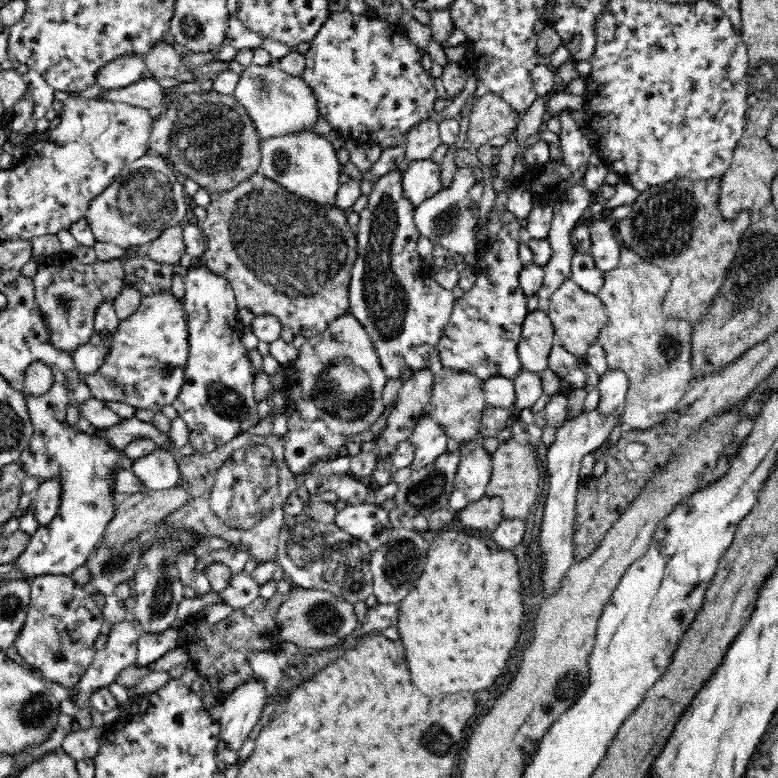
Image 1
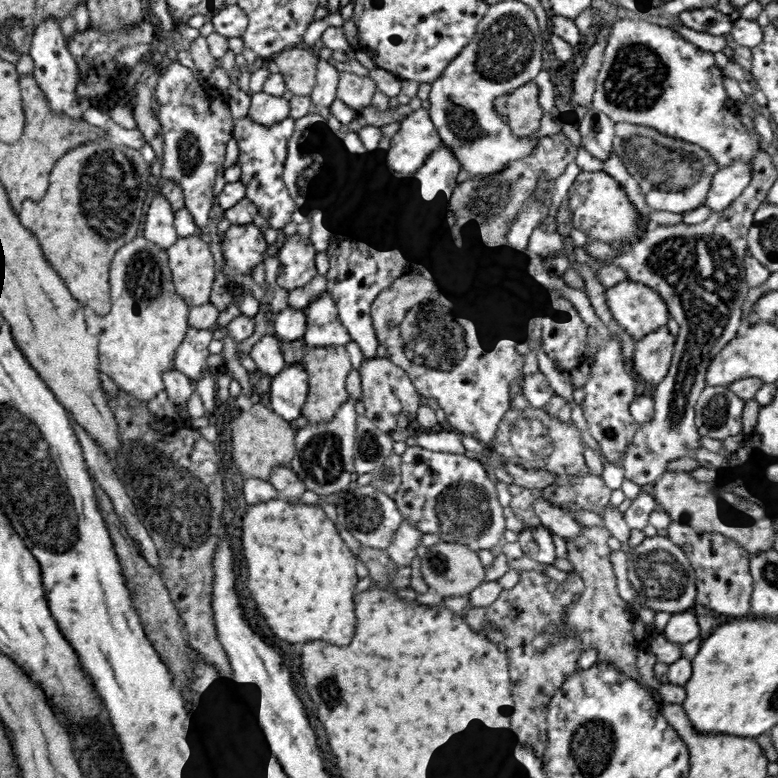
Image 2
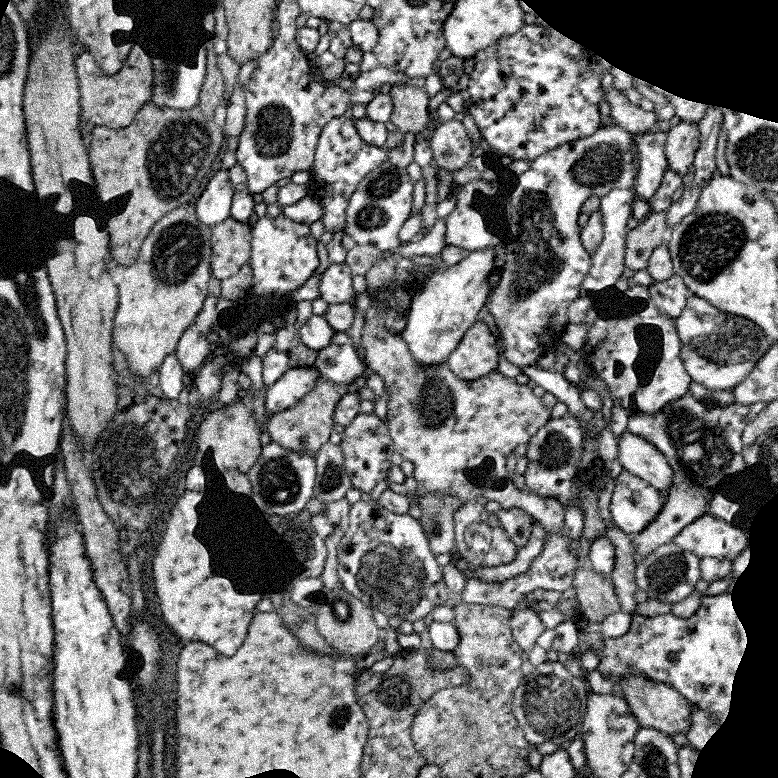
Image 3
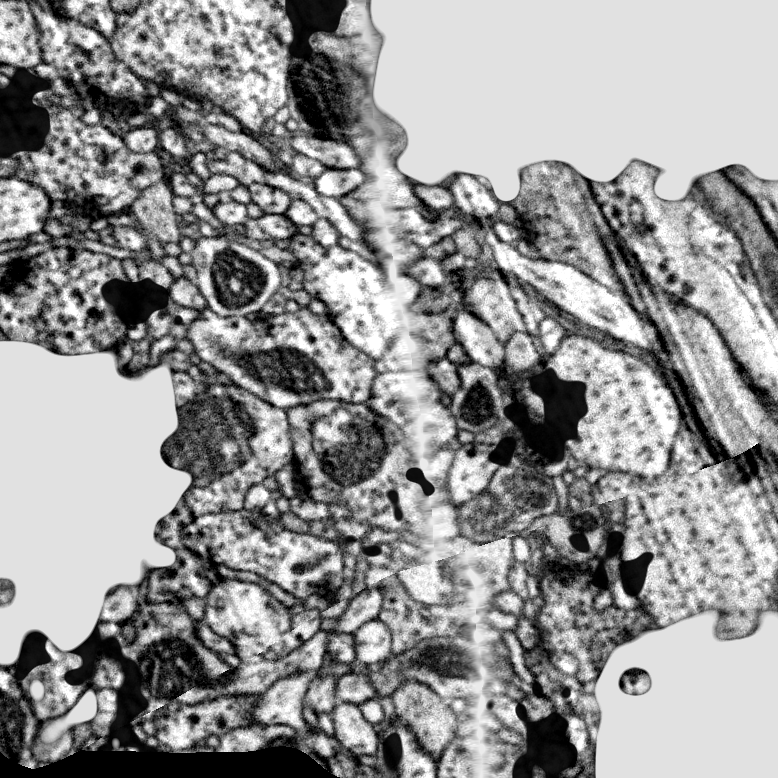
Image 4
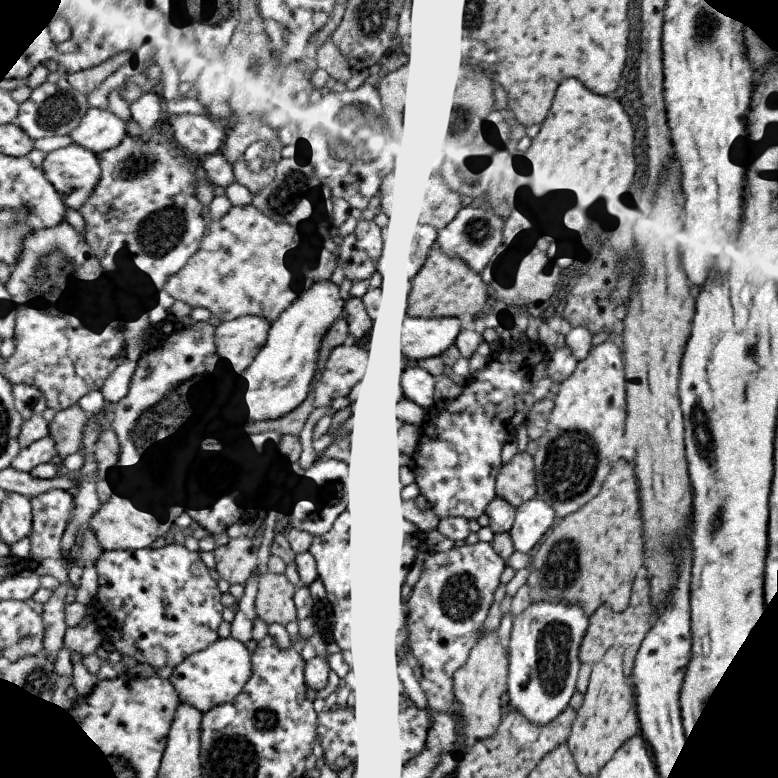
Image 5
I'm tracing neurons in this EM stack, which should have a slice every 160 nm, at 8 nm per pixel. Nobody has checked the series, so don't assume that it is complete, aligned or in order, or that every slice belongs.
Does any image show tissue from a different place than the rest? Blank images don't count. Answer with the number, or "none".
none

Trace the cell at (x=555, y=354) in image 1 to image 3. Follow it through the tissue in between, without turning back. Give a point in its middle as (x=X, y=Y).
(x=288, y=105)

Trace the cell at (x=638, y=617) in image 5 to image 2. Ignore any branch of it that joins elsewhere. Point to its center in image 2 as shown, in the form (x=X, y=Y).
(x=25, y=168)

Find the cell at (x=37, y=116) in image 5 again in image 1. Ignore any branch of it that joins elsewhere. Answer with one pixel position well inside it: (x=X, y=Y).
(x=46, y=503)

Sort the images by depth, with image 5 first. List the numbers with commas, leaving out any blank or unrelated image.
5, 3, 2, 4, 1

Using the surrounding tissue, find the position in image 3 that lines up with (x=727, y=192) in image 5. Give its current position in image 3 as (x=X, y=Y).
(x=50, y=561)

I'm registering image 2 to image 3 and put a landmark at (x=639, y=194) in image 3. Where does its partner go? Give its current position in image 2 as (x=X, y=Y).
(x=546, y=65)

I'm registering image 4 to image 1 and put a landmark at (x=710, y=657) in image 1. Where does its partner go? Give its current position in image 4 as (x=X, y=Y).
(x=736, y=200)

